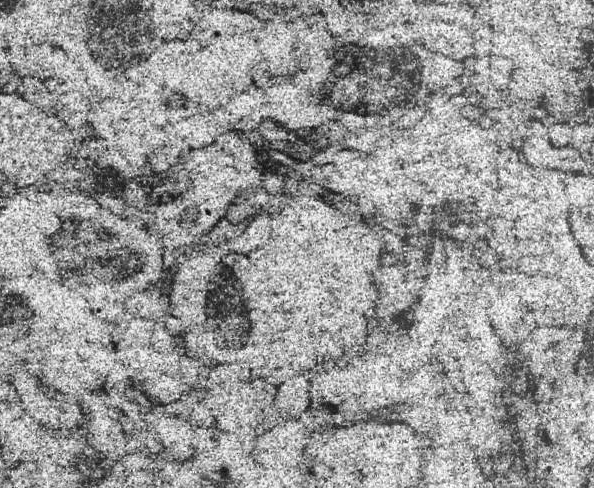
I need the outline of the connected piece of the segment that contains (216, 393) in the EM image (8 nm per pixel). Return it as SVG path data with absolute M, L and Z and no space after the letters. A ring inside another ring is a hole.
M216 365L206 383L204 383L204 391L202 391L202 403L208 405L212 417L214 417L214 425L226 433L234 433L240 441L240 447L244 453L252 453L252 443L254 443L254 425L256 425L256 393L252 391L252 387L248 383L244 383L238 377L238 365Z

